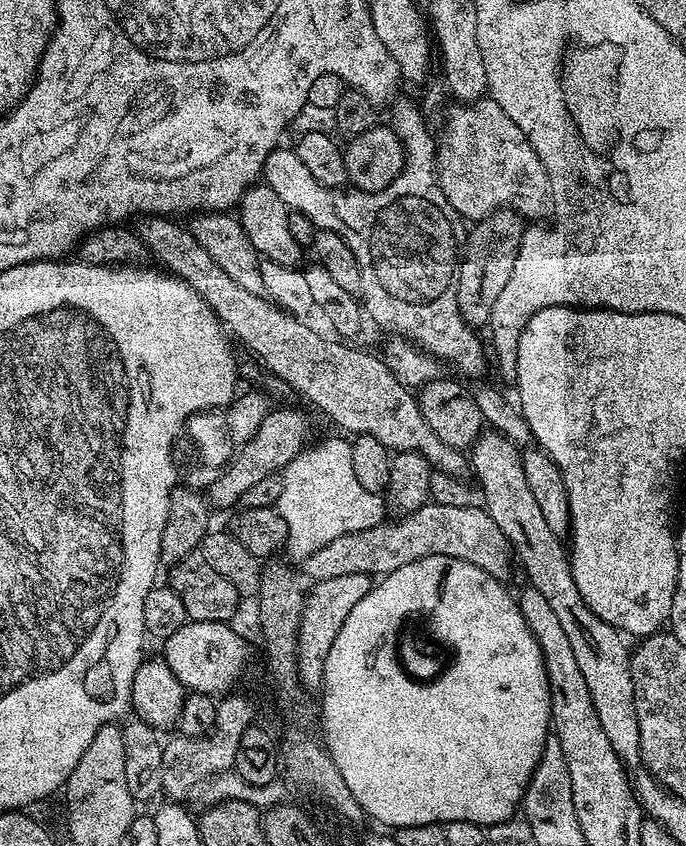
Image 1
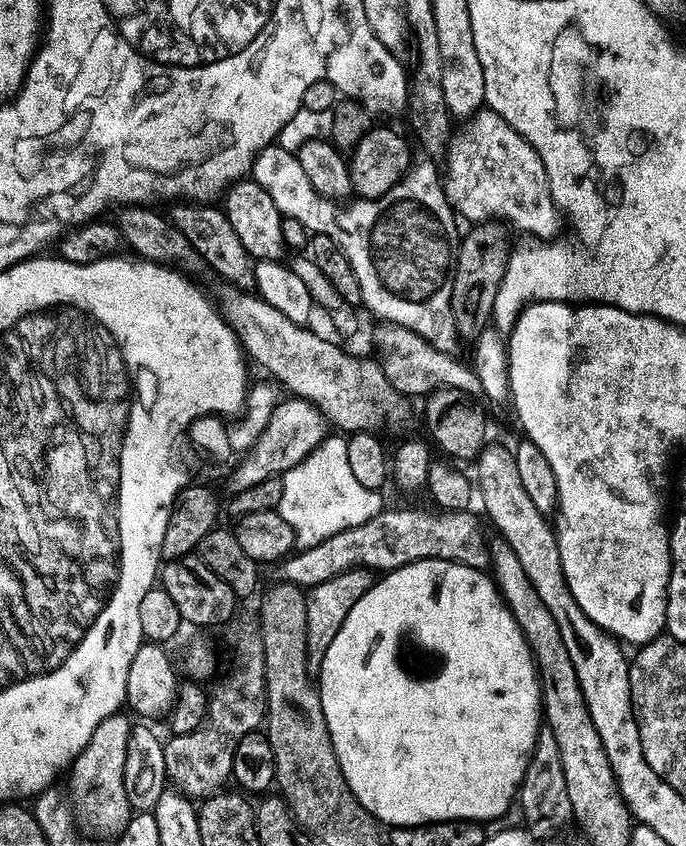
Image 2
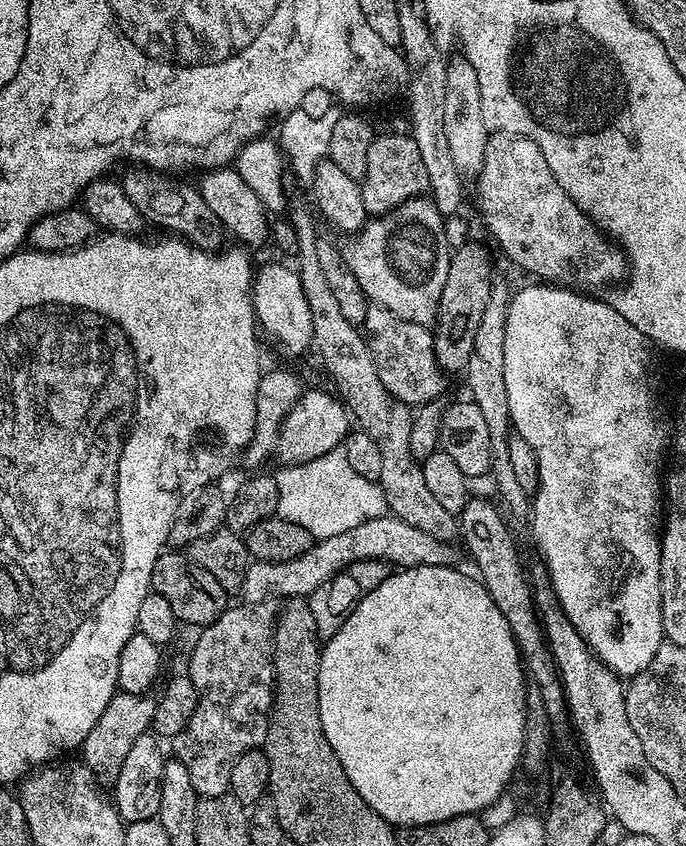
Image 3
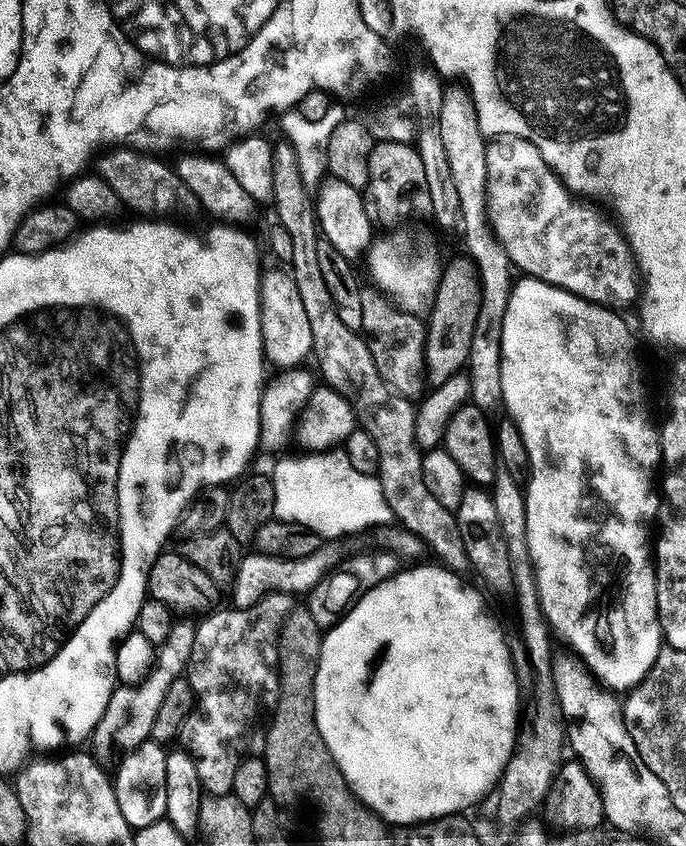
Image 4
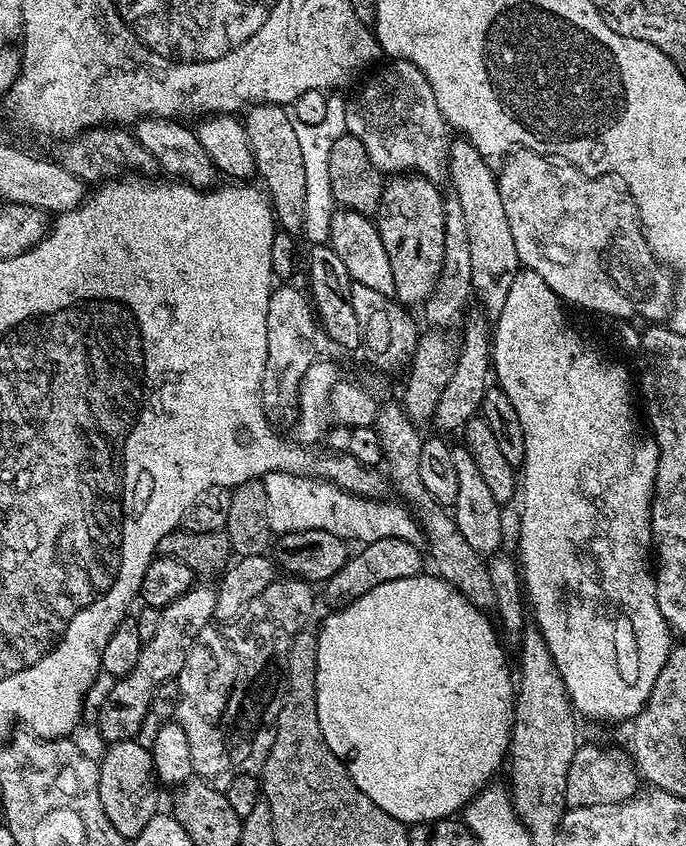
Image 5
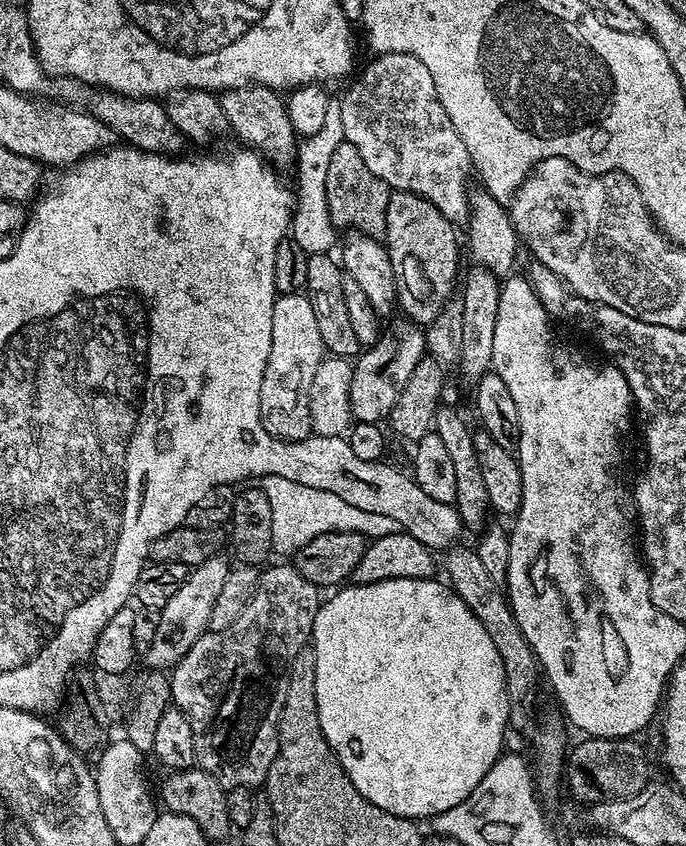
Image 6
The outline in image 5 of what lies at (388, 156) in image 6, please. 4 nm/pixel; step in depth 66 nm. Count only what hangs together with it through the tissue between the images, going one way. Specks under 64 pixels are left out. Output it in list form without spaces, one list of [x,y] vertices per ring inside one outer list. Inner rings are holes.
[[[392,60],[385,68],[379,68],[377,67],[371,73],[373,76],[357,90],[356,97],[347,101],[345,106],[347,135],[358,138],[358,142],[366,146],[370,162],[374,162],[374,166],[381,174],[415,174],[433,182],[444,180],[448,175],[450,128],[444,115],[438,110],[438,102],[434,98],[434,90],[430,90],[426,74],[418,70],[418,66],[414,66],[411,60]]]

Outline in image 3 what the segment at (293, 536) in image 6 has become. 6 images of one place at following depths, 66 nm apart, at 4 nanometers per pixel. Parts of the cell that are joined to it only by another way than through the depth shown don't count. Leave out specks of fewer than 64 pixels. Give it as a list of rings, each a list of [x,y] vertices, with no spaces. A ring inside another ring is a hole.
[[[343,447],[330,450],[305,464],[281,467],[275,477],[278,486],[277,513],[282,519],[305,527],[312,537],[325,540],[362,521],[378,518],[388,512],[388,503],[379,483],[362,478],[350,466]]]

